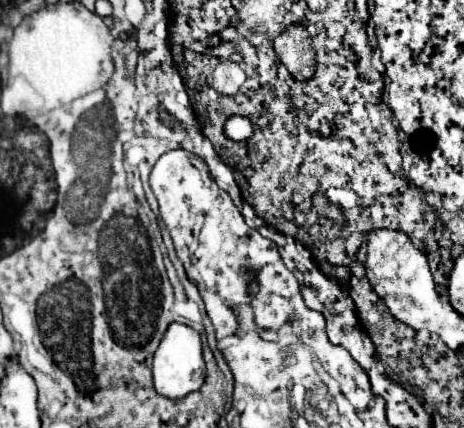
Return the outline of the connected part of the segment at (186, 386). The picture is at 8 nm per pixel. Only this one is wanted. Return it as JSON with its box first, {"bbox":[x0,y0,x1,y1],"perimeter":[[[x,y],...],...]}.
{"bbox":[152,324,206,400],"perimeter":[[[170,324],[158,350],[154,352],[152,372],[154,372],[156,392],[170,400],[178,400],[178,398],[188,396],[190,392],[196,392],[204,384],[204,378],[206,378],[200,334],[186,324]]]}

